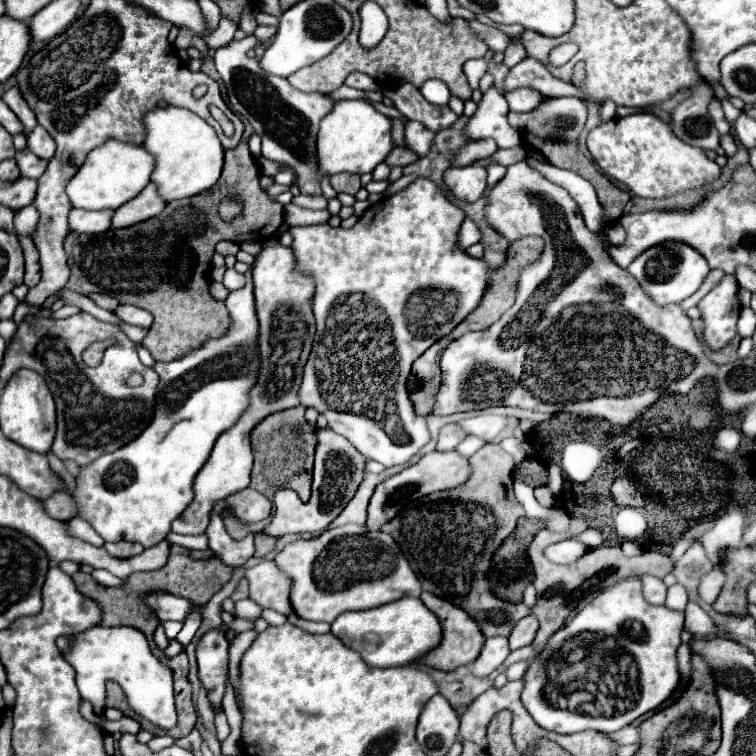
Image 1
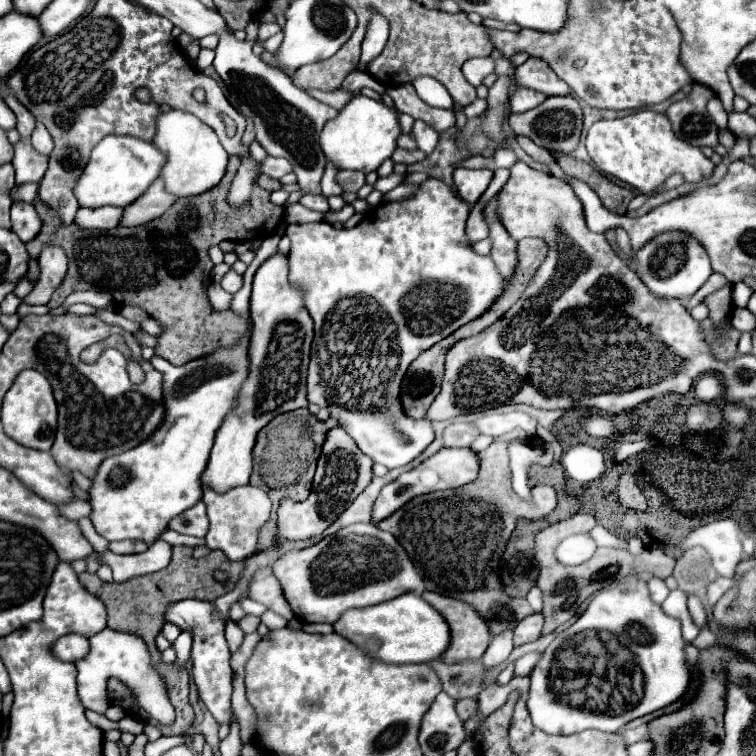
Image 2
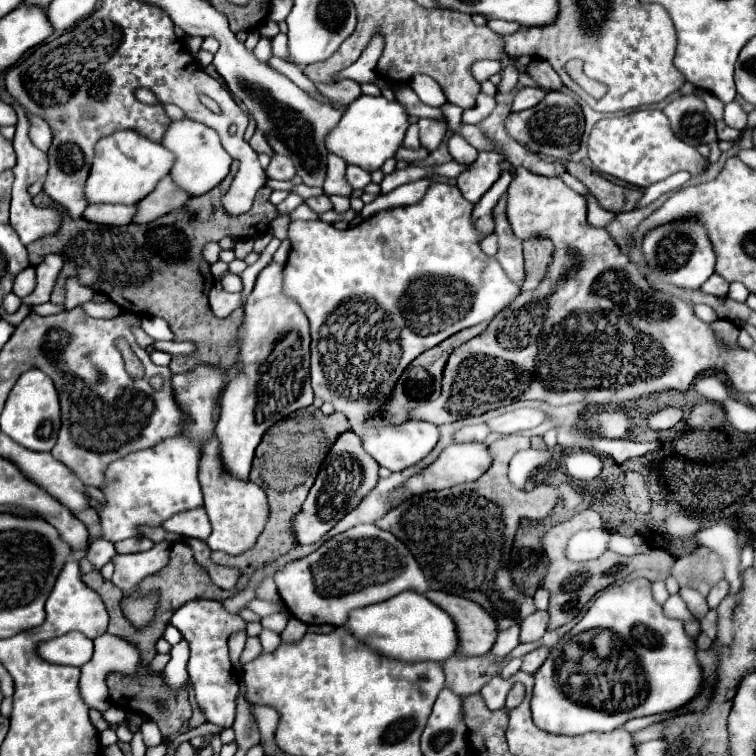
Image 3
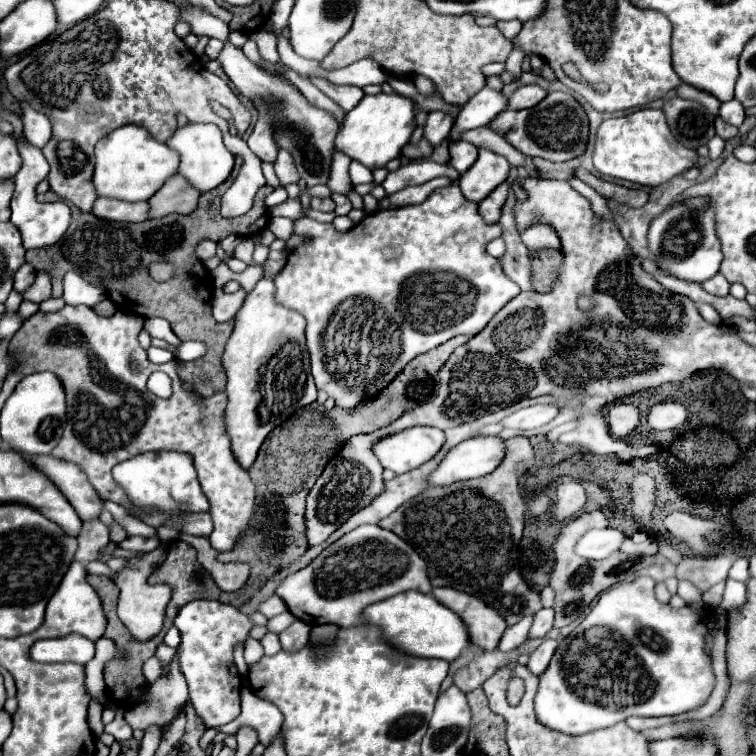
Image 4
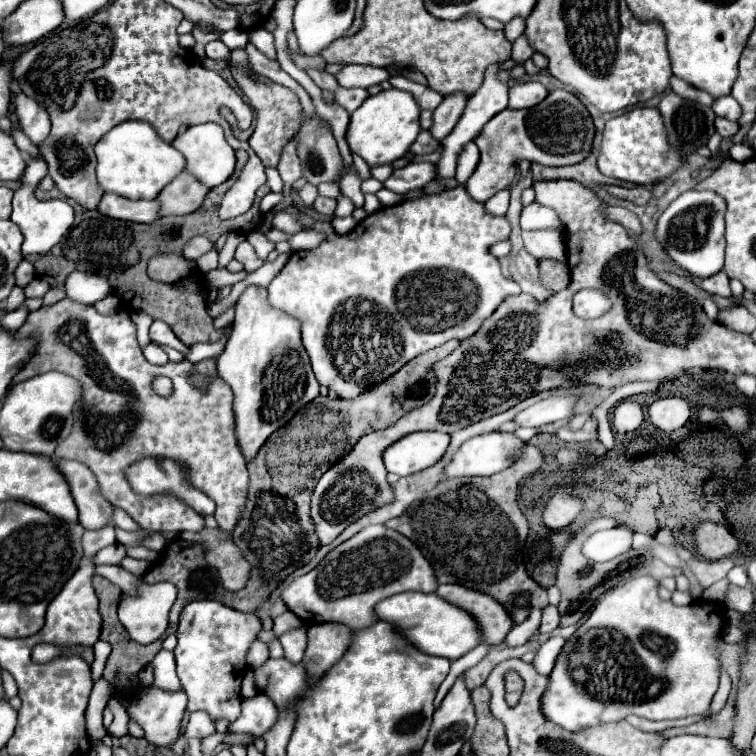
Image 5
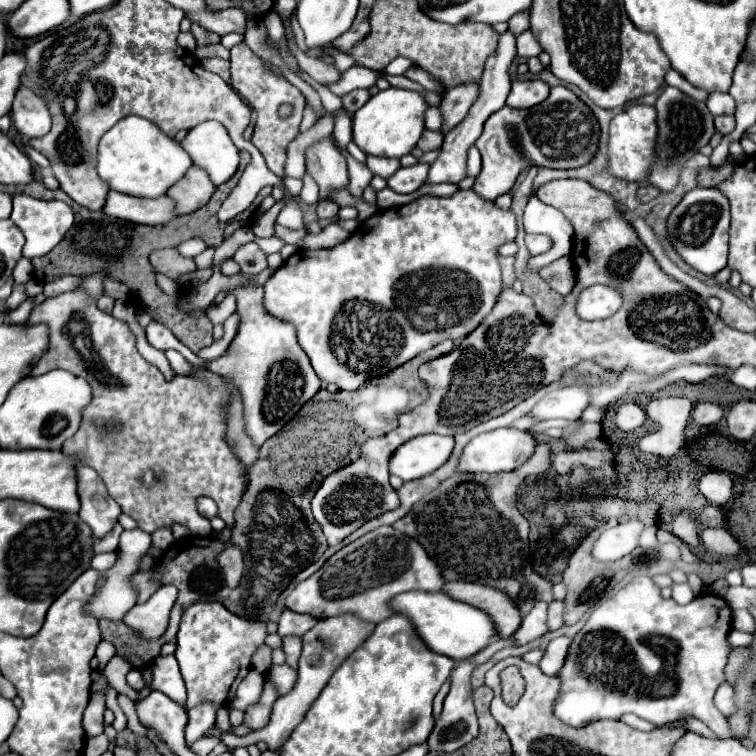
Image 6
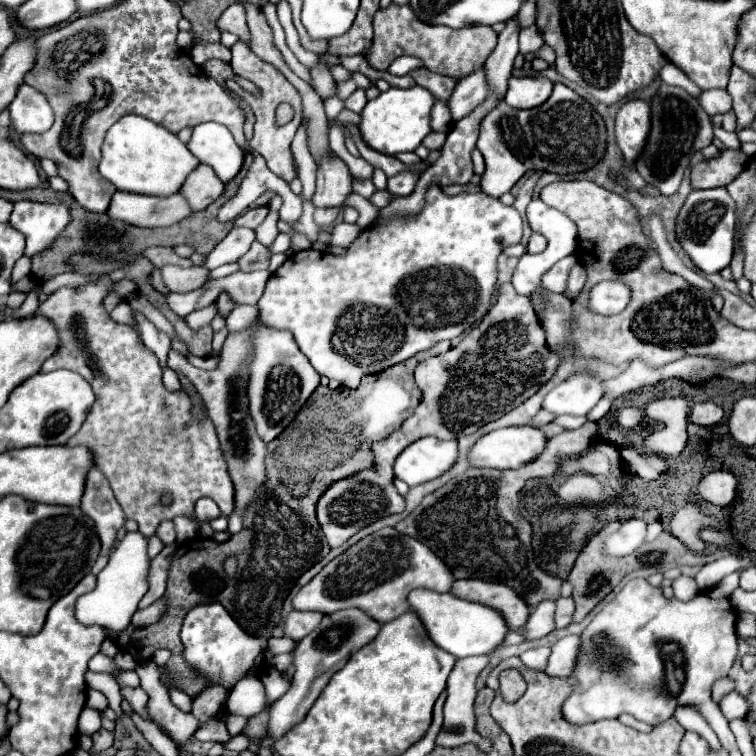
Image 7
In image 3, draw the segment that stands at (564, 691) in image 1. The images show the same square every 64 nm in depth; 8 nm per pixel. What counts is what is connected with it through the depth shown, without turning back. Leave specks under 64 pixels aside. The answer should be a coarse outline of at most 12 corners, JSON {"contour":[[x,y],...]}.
{"contour":[[648,578],[608,586],[534,674],[566,736],[702,692]]}

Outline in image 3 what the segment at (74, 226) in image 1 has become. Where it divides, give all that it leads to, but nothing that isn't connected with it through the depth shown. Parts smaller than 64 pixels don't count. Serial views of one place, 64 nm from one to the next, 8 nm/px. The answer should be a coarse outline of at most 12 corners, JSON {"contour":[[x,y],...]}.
{"contour":[[90,204],[84,212],[98,224],[130,224],[136,206]]}

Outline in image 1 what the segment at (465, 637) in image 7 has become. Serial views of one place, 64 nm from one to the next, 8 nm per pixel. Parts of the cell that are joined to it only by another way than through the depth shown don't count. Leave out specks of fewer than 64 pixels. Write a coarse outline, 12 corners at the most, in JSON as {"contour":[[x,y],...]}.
{"contour":[[420,598],[340,614],[332,634],[366,664],[412,664],[442,624]]}

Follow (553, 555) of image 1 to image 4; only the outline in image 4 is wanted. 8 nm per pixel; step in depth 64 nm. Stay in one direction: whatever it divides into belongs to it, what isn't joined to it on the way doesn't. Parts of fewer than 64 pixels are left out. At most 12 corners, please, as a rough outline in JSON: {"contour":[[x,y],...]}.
{"contour":[[614,528],[590,530],[576,554],[604,560],[620,550],[626,534]]}

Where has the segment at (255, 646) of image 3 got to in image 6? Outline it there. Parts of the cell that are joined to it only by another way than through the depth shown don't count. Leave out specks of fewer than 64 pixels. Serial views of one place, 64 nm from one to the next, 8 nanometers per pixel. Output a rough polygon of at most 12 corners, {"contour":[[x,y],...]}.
{"contour":[[260,646],[252,656],[252,668],[268,672],[272,664],[272,648]]}

